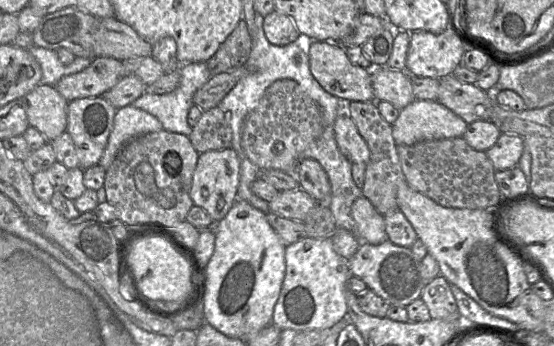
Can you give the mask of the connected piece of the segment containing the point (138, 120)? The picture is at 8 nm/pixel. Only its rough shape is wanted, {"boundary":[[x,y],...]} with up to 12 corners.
{"boundary":[[132,105],[117,109],[104,152],[105,171],[131,139],[163,129]]}

